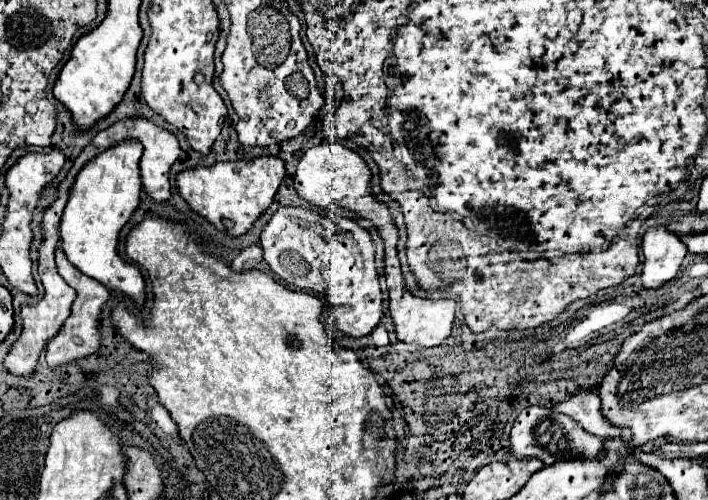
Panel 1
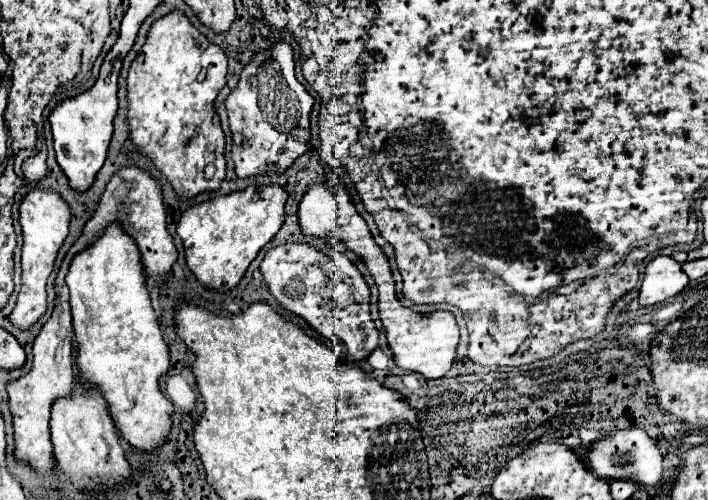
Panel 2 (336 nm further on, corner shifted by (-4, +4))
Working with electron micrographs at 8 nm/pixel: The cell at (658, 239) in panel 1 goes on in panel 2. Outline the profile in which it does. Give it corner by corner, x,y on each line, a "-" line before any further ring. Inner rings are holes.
658,255
646,265
638,301
640,305
656,305
678,295
686,285
688,275
682,271
682,265
672,257

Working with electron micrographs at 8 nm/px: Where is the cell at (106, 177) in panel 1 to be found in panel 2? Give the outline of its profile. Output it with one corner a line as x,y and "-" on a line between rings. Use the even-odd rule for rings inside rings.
110,223
92,245
76,253
66,275
66,285
70,287
82,381
104,393
114,425
130,445
142,451
156,449
166,441
172,423
170,413
174,405
158,387
158,377
170,367
170,353
150,303
136,241
120,223

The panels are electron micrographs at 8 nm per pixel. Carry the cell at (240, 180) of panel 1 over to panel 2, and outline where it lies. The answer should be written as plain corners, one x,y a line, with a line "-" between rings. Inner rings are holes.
250,185
242,191
220,195
182,211
176,231
182,237
186,263
196,279
216,291
230,291
236,287
258,251
282,227
286,199
288,193
278,185

